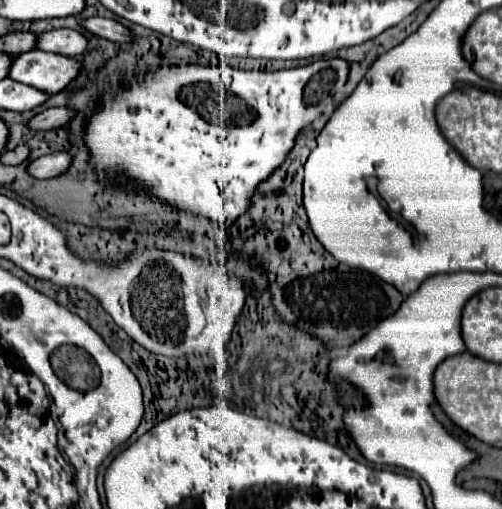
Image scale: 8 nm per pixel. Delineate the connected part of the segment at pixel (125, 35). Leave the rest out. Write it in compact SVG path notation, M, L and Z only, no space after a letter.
M90 17L90 19L84 19L82 21L82 27L98 37L106 37L108 41L114 41L114 43L130 43L132 41L132 35L126 27L122 27L118 21L114 19L104 19L104 17Z

